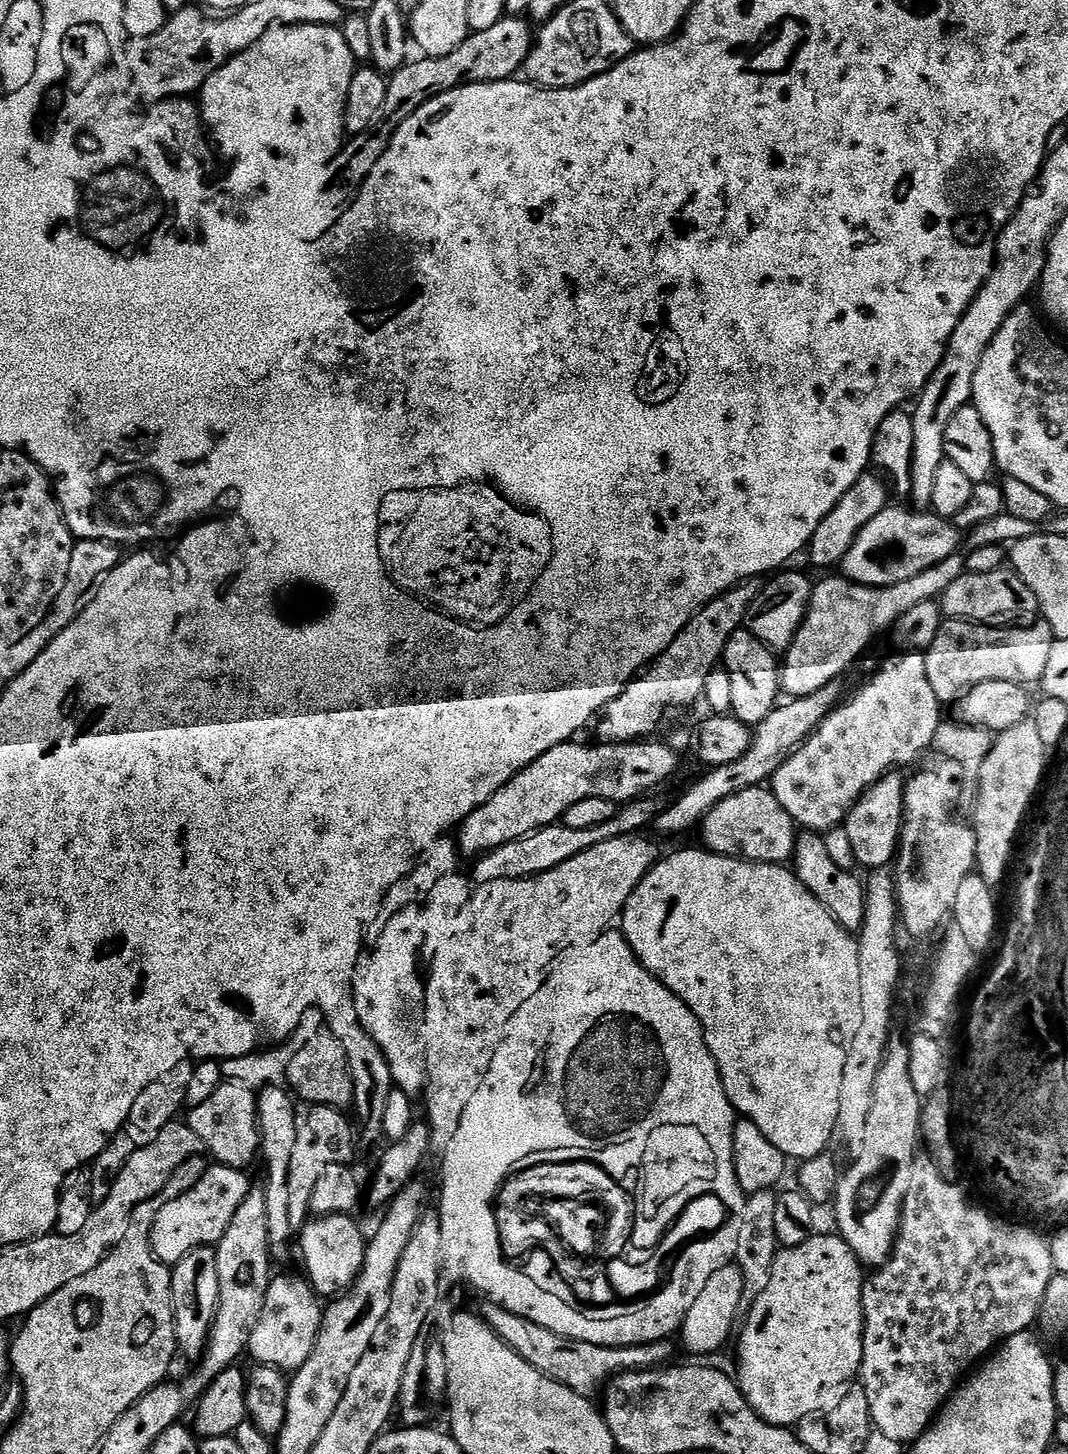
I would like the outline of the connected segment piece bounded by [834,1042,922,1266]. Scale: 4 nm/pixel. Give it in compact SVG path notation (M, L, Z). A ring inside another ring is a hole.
M889 1043L884 1061L878 1070L878 1078L874 1078L874 1098L870 1108L870 1118L866 1118L860 1140L860 1153L856 1161L848 1168L848 1173L839 1177L836 1185L834 1205L836 1204L835 1231L854 1250L861 1265L883 1266L888 1263L892 1249L896 1246L896 1235L900 1232L900 1215L906 1198L906 1190L910 1190L910 1178L918 1163L916 1147L922 1144L920 1130L920 1113L922 1097L914 1090L914 1082L910 1079L910 1054L907 1043Z

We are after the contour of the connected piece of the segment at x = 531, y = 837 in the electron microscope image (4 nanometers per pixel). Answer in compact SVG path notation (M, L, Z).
M652 798L632 800L628 804L617 807L614 818L610 822L602 822L602 826L590 826L590 830L574 830L562 822L557 822L531 832L528 836L518 838L514 842L506 842L506 846L498 846L498 850L490 850L484 856L475 857L476 864L470 876L477 885L499 880L521 880L527 876L537 876L546 870L554 870L562 866L562 862L570 862L578 854L590 850L590 846L598 846L602 842L610 842L619 836L635 836L644 827L651 825L658 815L658 807Z

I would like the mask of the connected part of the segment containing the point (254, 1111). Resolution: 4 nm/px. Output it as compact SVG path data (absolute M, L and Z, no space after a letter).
M225 1082L214 1090L212 1097L202 1106L191 1109L186 1122L198 1138L202 1138L207 1155L215 1163L231 1168L247 1169L247 1164L257 1163L260 1156L260 1115L256 1105L257 1093L241 1084Z

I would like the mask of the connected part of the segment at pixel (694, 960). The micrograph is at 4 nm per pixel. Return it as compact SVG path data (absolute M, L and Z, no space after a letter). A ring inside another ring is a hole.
M703 847L684 848L681 852L672 852L656 861L649 872L642 878L642 882L638 882L638 886L630 894L630 898L626 902L622 913L622 931L624 937L630 942L630 946L634 950L634 954L642 962L642 966L646 966L646 970L650 970L670 989L678 998L682 998L682 1002L686 1002L686 1006L696 1015L698 1022L704 1031L706 1038L706 1046L710 1050L710 1054L714 1058L714 1062L720 1071L722 1078L722 1086L726 1090L726 1094L730 1098L733 1108L743 1119L754 1122L754 1126L758 1126L758 1130L762 1130L762 1134L766 1134L766 1138L770 1138L770 1142L774 1142L774 1146L778 1146L778 1150L784 1152L785 1157L796 1159L796 1162L812 1160L816 1156L825 1155L828 1143L832 1140L832 1135L838 1132L840 1119L838 1118L838 1102L842 1094L842 1070L846 1070L846 1058L848 1057L848 1047L854 1042L854 1034L858 1034L858 1026L862 1022L862 966L860 965L860 946L857 937L853 933L847 932L839 922L830 914L830 910L826 910L826 906L822 906L822 902L818 902L818 898L814 898L814 894L810 894L810 890L806 890L806 886L802 886L802 882L798 879L795 871L791 867L781 866L778 864L751 864L748 860L735 860L729 856L720 856L716 852L710 852Z

